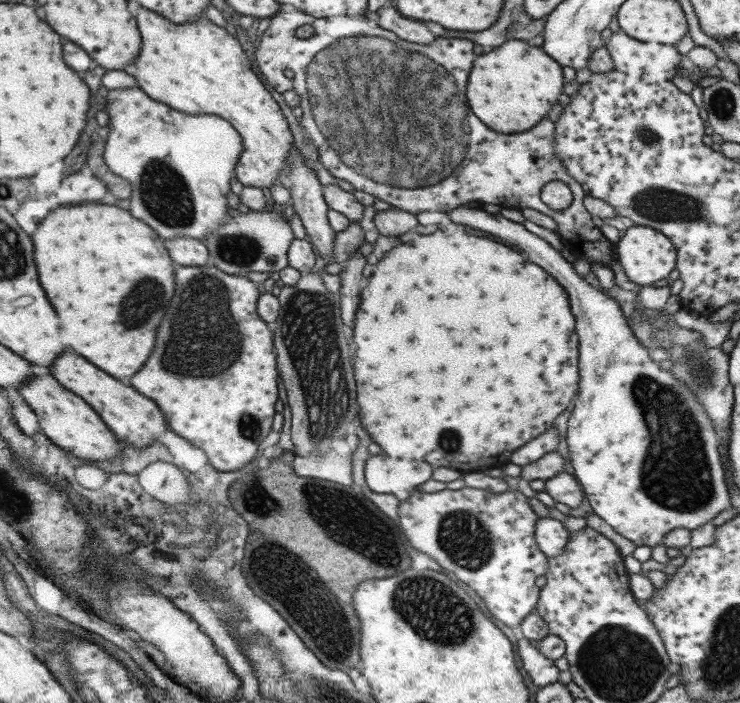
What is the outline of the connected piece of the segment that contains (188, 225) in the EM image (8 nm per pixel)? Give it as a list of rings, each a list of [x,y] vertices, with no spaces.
[[[139,86],[134,88],[128,88],[128,90],[107,90],[108,101],[102,107],[109,112],[109,138],[106,140],[106,146],[104,146],[103,158],[105,164],[111,172],[114,172],[124,180],[130,183],[132,186],[132,202],[130,202],[130,212],[134,218],[140,218],[144,220],[148,226],[152,226],[158,237],[164,240],[172,240],[179,237],[187,237],[190,239],[196,239],[200,241],[206,240],[209,235],[217,232],[226,222],[228,217],[228,200],[226,194],[230,192],[230,180],[235,177],[236,166],[240,161],[240,154],[244,150],[242,145],[242,137],[240,134],[226,121],[215,115],[188,115],[164,104],[155,102],[150,99]]]

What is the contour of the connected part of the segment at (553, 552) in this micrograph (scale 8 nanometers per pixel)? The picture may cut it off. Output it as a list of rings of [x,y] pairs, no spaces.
[[[539,517],[534,530],[536,542],[548,558],[556,558],[564,552],[564,546],[568,544],[570,534],[570,530],[562,521],[552,517]]]

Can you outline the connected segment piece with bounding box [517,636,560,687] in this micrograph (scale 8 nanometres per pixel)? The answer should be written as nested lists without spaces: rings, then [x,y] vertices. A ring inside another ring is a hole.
[[[519,636],[517,646],[522,668],[528,672],[534,685],[542,687],[558,681],[560,670],[554,665],[554,661],[543,656],[529,639]]]

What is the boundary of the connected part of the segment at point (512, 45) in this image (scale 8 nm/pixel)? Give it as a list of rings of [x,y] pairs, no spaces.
[[[509,40],[474,60],[468,80],[468,102],[485,126],[501,134],[521,134],[537,126],[563,94],[564,71],[544,49],[523,40]]]

